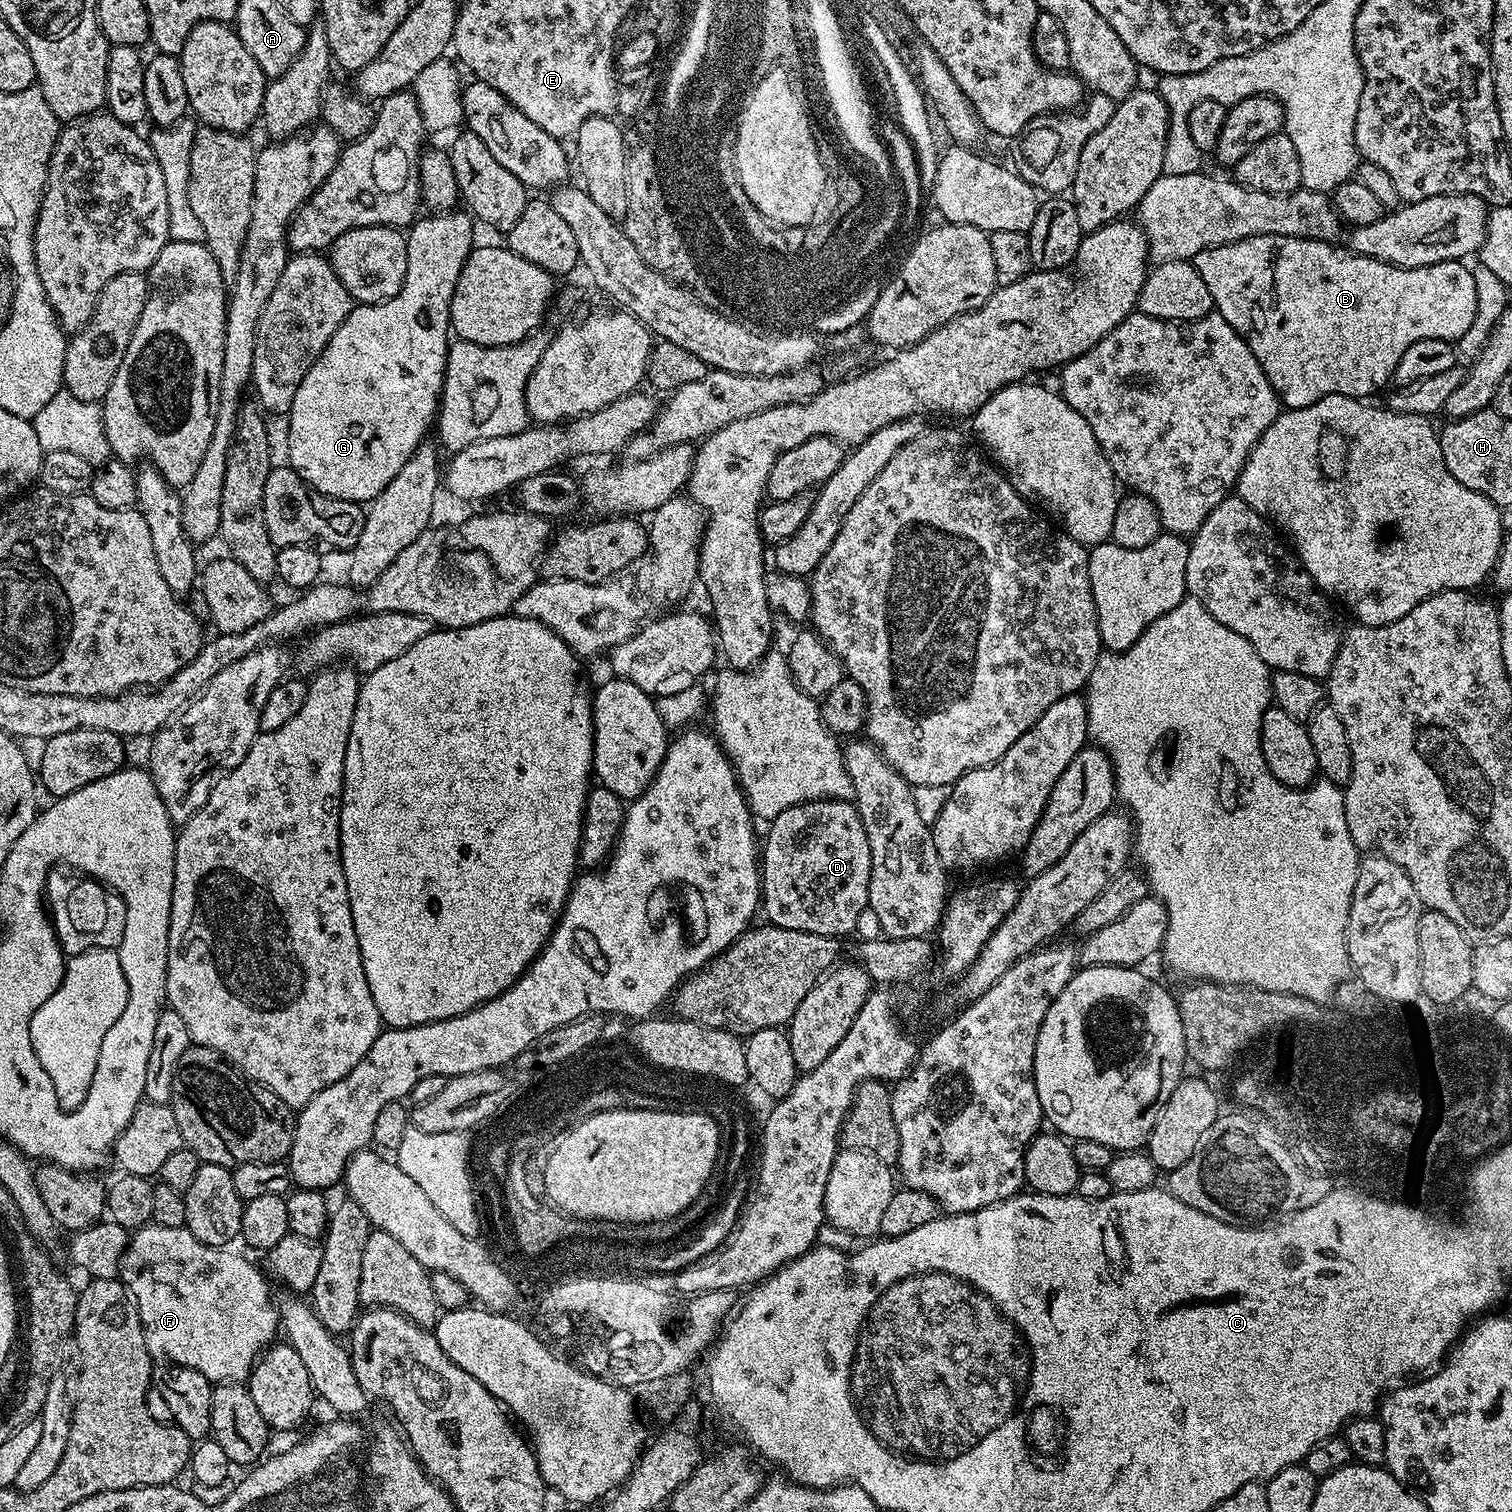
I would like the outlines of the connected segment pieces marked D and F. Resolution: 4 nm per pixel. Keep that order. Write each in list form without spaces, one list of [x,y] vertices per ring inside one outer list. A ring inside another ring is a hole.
[[[807,800],[804,804],[790,806],[778,814],[767,825],[768,837],[762,840],[762,859],[760,862],[760,890],[762,893],[762,912],[765,912],[767,923],[786,930],[802,930],[810,934],[822,934],[833,938],[845,938],[856,928],[860,915],[868,908],[868,887],[870,886],[870,870],[872,869],[872,851],[866,838],[866,826],[858,814],[852,800]]]
[[[149,1223],[147,1226],[135,1229],[131,1233],[128,1249],[124,1252],[124,1257],[121,1258],[118,1265],[118,1279],[127,1288],[129,1296],[136,1301],[136,1309],[144,1327],[144,1337],[148,1343],[148,1350],[153,1357],[165,1356],[166,1359],[172,1360],[168,1362],[173,1365],[198,1370],[198,1374],[202,1374],[207,1380],[213,1382],[244,1382],[247,1381],[248,1375],[252,1373],[252,1366],[256,1363],[260,1353],[277,1339],[280,1316],[276,1312],[274,1296],[268,1293],[269,1281],[266,1279],[265,1273],[263,1271],[260,1273],[246,1257],[228,1251],[232,1250],[227,1247],[215,1248],[209,1244],[198,1242],[198,1238],[194,1238],[194,1234],[190,1234],[190,1230],[186,1226],[171,1228],[170,1226]]]

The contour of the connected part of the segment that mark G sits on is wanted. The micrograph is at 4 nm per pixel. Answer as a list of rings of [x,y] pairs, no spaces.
[[[444,210],[439,214],[428,214],[423,218],[417,219],[415,223],[407,229],[406,235],[408,237],[408,245],[406,246],[406,258],[408,265],[406,266],[406,278],[402,290],[398,294],[394,294],[394,298],[383,300],[380,304],[361,304],[357,303],[353,307],[352,312],[342,322],[342,326],[338,326],[338,330],[334,330],[334,334],[330,338],[330,342],[326,342],[326,350],[322,350],[322,354],[314,362],[314,366],[310,366],[310,370],[306,370],[306,378],[302,378],[302,386],[298,386],[298,394],[294,394],[294,402],[292,409],[286,413],[286,420],[288,420],[288,460],[287,463],[294,469],[297,474],[305,480],[314,490],[318,490],[327,496],[334,498],[342,498],[343,500],[354,500],[357,502],[371,502],[371,500],[378,494],[382,494],[382,490],[386,490],[386,486],[390,486],[390,482],[394,482],[394,474],[398,474],[398,470],[402,470],[402,466],[406,466],[406,462],[410,462],[410,454],[414,454],[414,450],[418,450],[420,444],[425,443],[426,437],[424,436],[435,425],[440,411],[440,398],[444,391],[444,371],[446,370],[446,358],[448,357],[448,346],[450,343],[450,302],[454,298],[454,286],[458,286],[458,274],[462,274],[462,266],[466,262],[466,258],[472,253],[474,241],[472,241],[472,224],[474,220],[467,211],[464,210]]]

